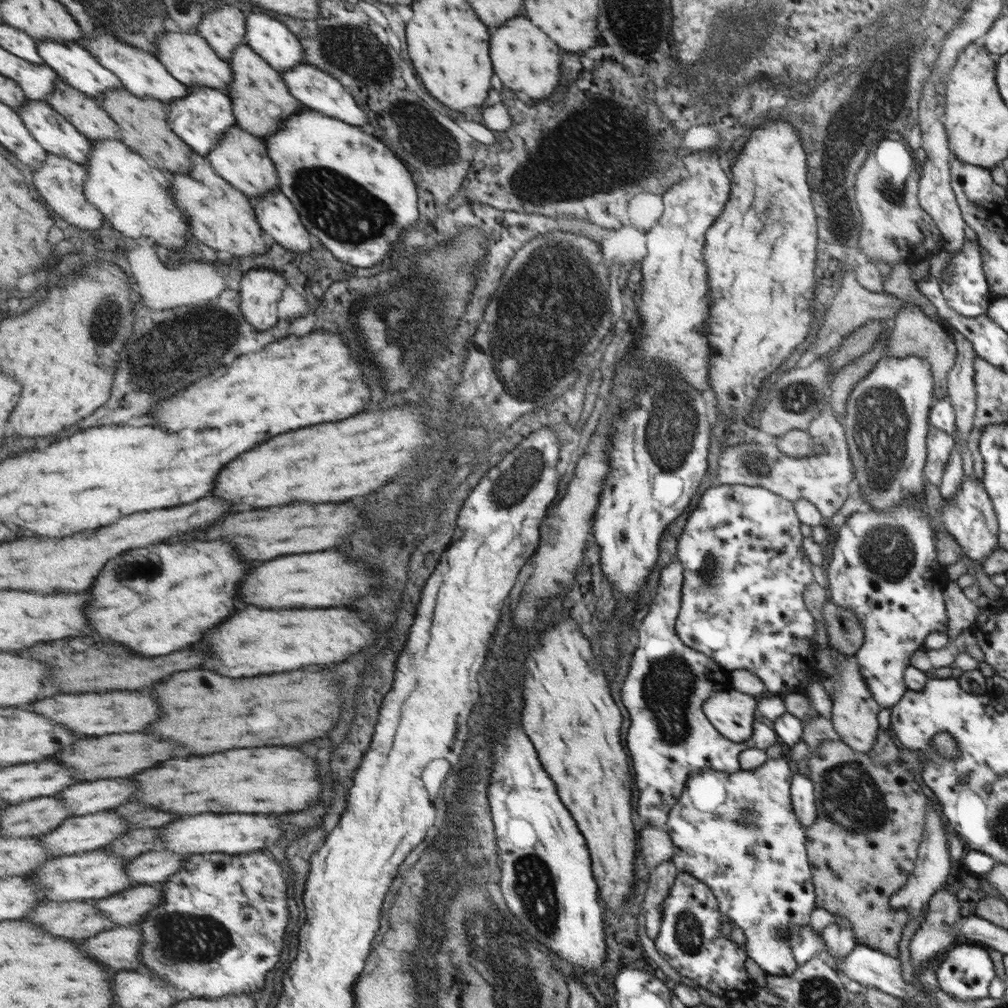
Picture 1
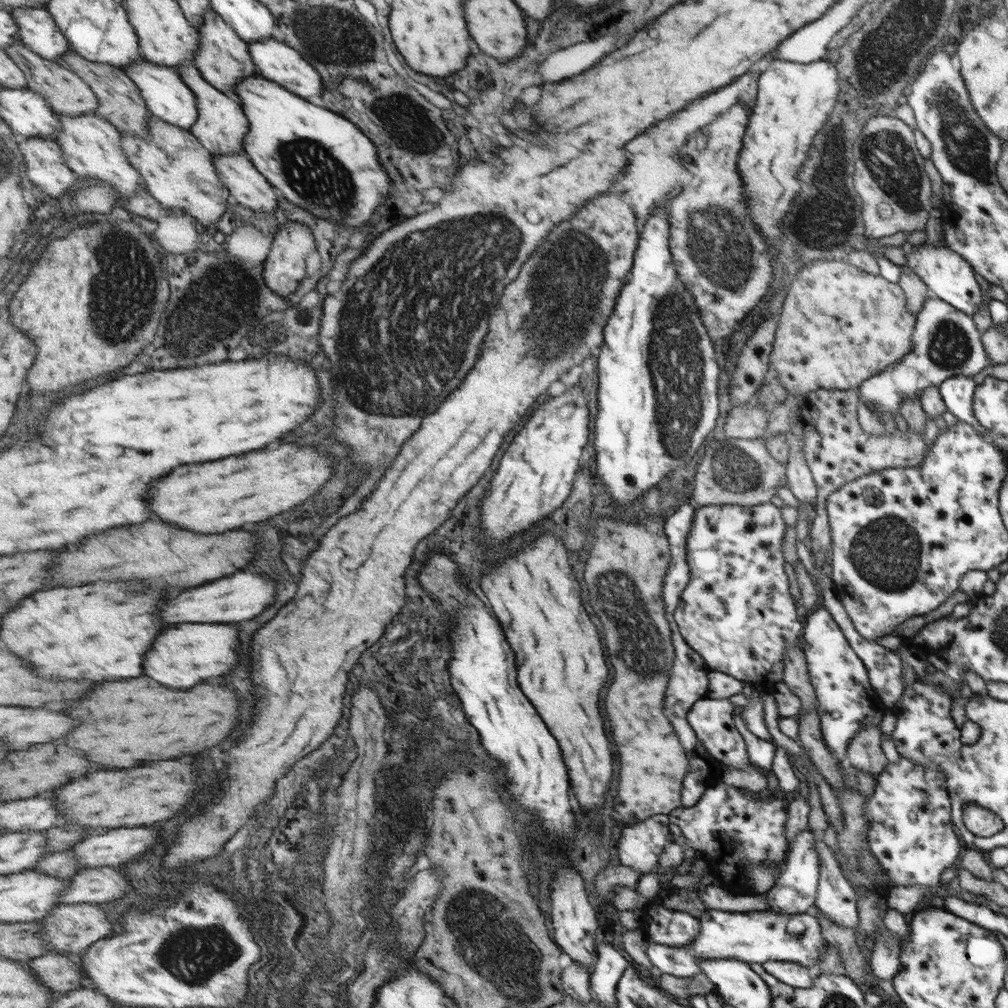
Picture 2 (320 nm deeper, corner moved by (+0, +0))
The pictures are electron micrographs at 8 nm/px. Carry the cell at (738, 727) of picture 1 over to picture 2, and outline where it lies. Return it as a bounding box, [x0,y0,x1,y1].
[687,696,753,768]

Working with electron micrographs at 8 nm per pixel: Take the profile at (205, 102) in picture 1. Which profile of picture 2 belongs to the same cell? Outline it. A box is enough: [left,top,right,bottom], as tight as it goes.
[125,58,200,130]

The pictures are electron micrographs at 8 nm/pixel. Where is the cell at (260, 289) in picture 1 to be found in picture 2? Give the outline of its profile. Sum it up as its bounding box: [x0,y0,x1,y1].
[264,221,317,297]

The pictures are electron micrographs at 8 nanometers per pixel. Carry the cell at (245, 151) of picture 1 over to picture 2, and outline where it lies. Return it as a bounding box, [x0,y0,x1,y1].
[178,61,251,155]

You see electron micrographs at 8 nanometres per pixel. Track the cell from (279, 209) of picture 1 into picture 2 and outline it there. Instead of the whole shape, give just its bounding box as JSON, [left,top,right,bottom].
[212,154,281,214]

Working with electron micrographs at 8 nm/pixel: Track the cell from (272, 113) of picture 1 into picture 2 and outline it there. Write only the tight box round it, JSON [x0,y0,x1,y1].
[195,10,258,103]

